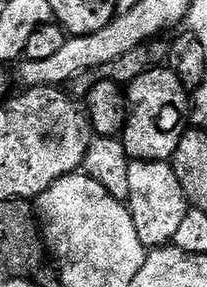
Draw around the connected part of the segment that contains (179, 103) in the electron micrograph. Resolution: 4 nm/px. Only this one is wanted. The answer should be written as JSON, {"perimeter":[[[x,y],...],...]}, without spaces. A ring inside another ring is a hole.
{"perimeter":[[[151,67],[149,72],[130,81],[126,92],[126,106],[126,127],[122,129],[120,139],[130,159],[173,161],[176,146],[180,146],[180,138],[188,128],[188,96],[180,78],[176,78],[169,67]]]}

